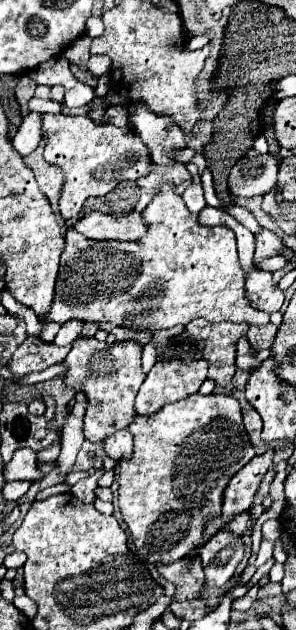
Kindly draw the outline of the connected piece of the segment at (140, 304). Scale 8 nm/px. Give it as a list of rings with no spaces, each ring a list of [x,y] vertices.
[[[174,189],[156,195],[154,201],[142,211],[142,217],[148,225],[148,233],[140,241],[92,241],[76,233],[72,227],[68,229],[52,309],[46,313],[48,321],[60,325],[70,319],[78,319],[82,323],[108,321],[112,325],[150,333],[176,325],[188,325],[198,317],[204,317],[210,323],[232,321],[266,325],[270,321],[270,315],[250,307],[248,299],[244,297],[246,273],[238,261],[236,235],[232,233],[232,229],[224,225],[200,225],[198,213],[190,213],[182,197],[178,197]]]

